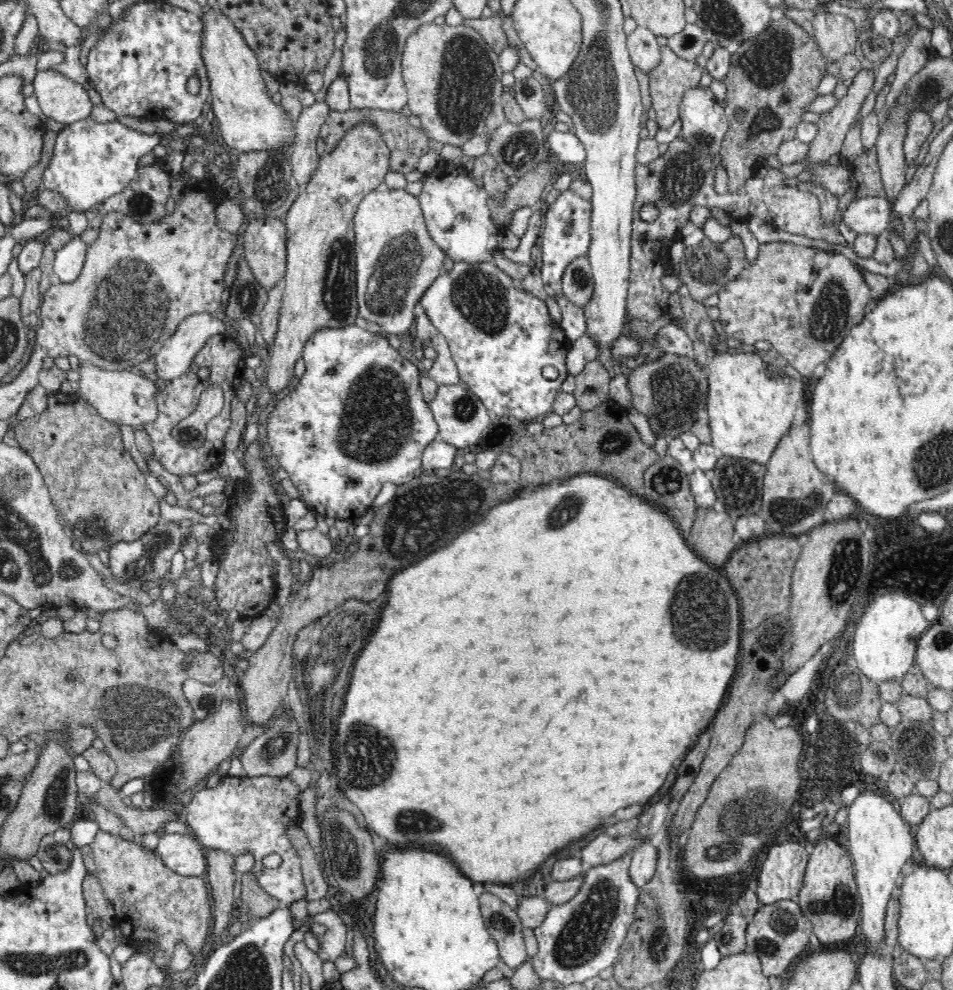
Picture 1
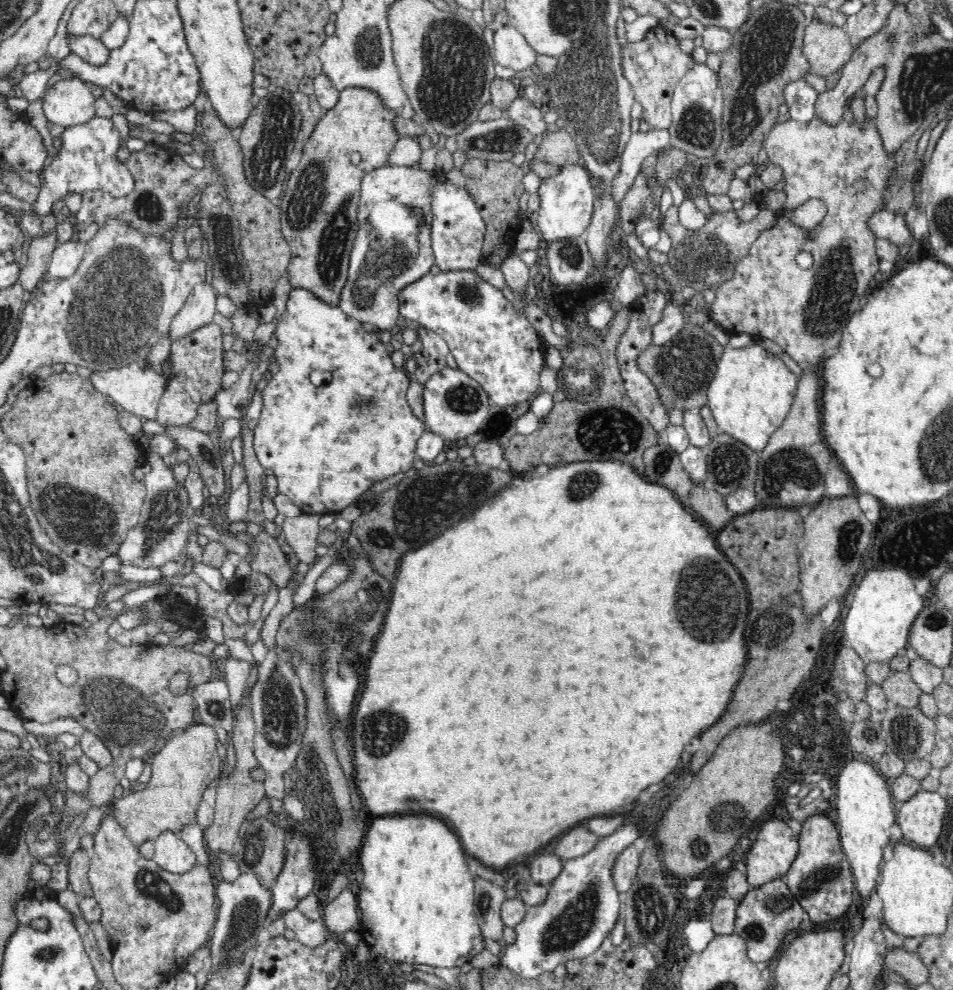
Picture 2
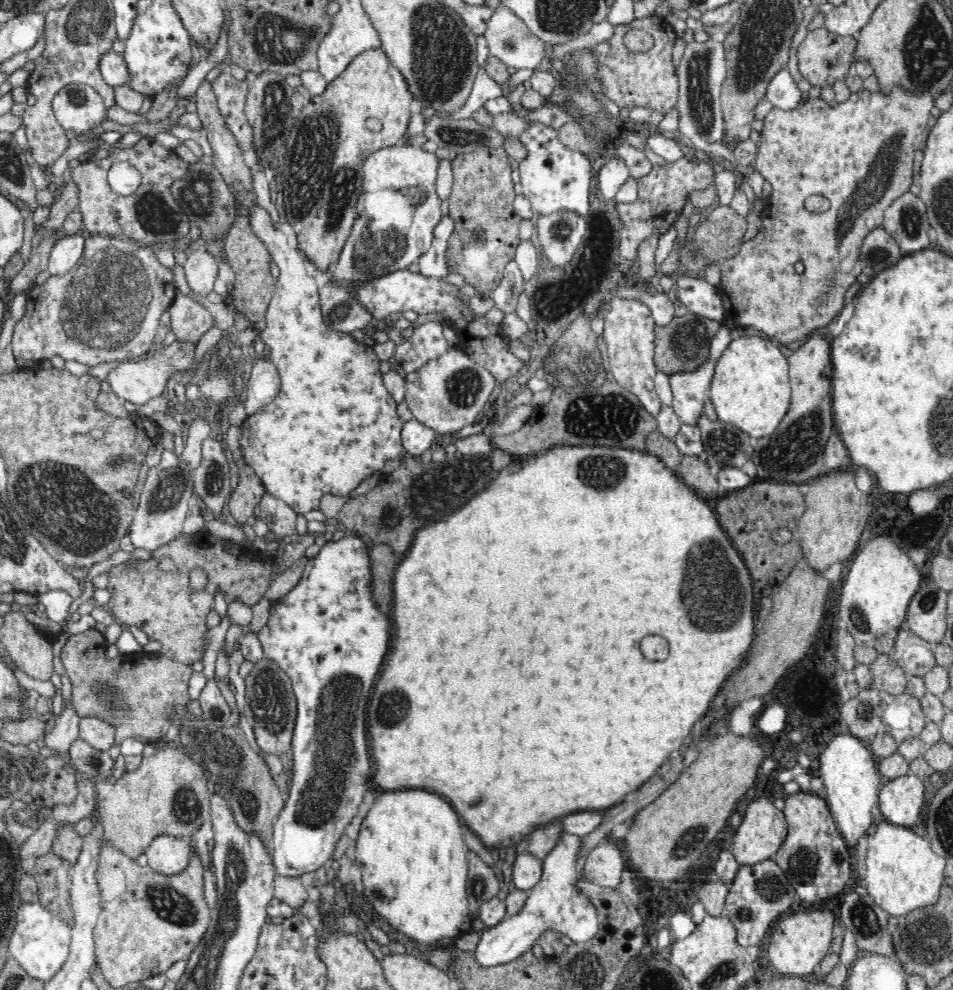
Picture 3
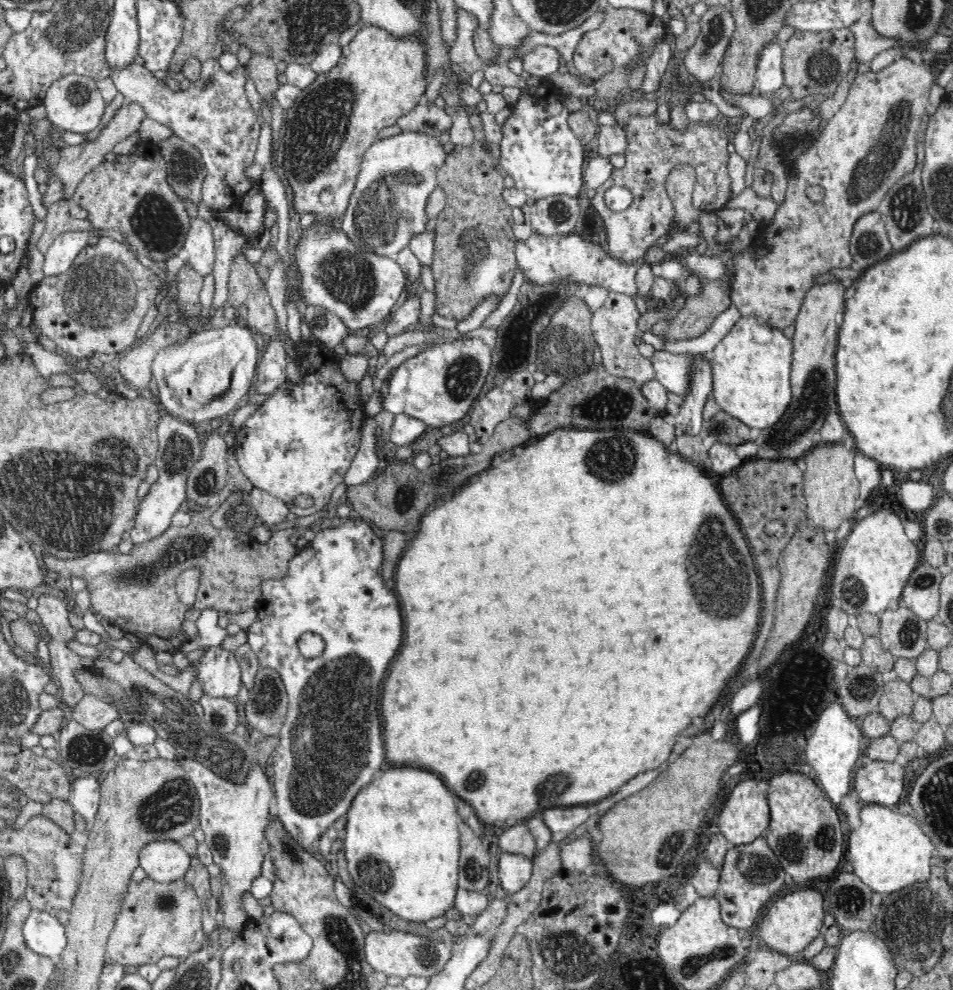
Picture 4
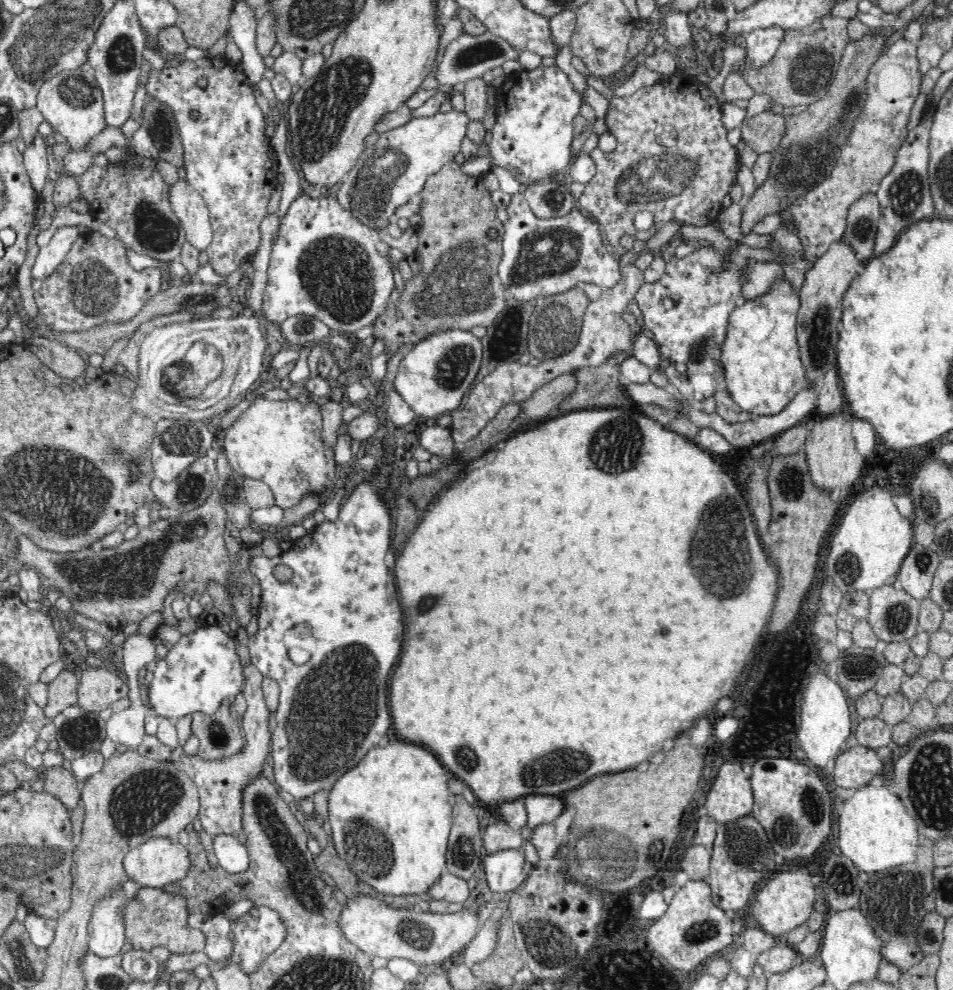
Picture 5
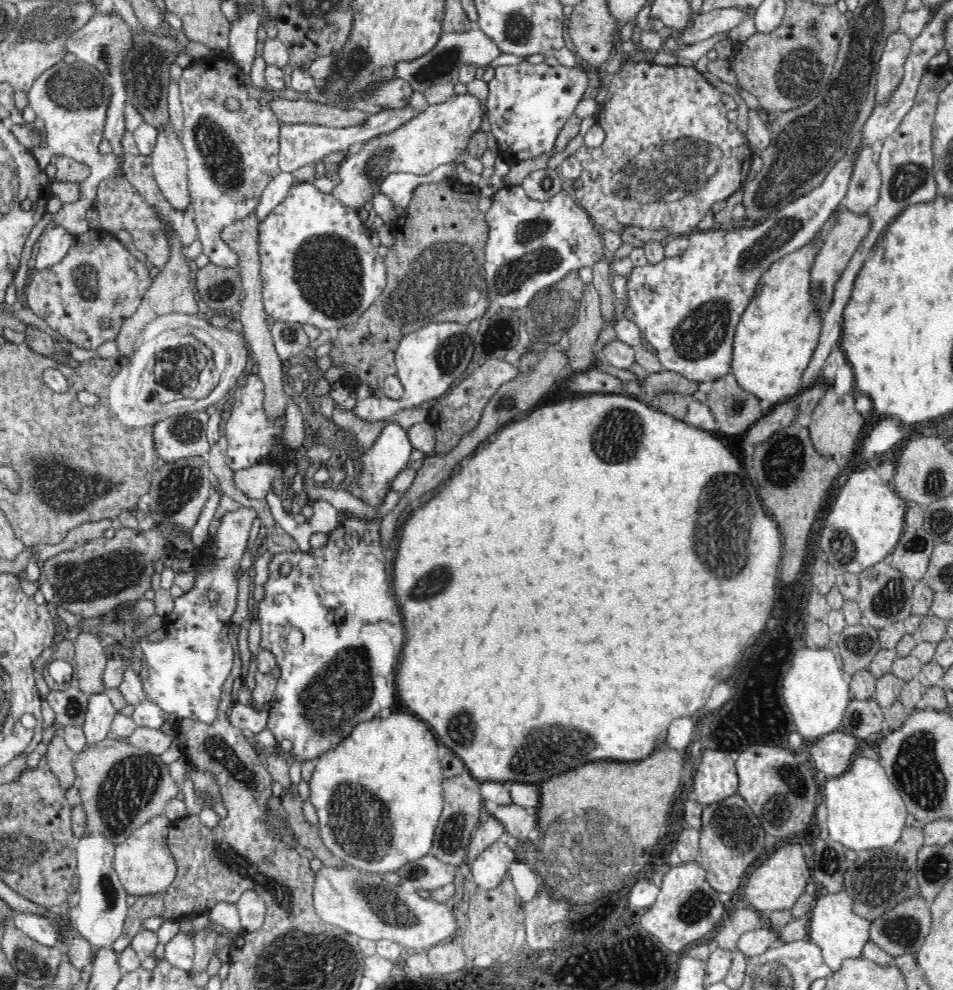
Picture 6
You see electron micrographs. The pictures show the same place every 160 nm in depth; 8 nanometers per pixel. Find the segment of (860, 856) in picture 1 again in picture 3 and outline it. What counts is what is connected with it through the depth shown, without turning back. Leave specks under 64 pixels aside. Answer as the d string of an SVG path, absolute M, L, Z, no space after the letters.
M838 734L820 754L818 774L824 780L824 799L844 843L856 848L858 840L871 832L871 824L881 816L875 798L883 776L876 768L876 757L864 742Z

